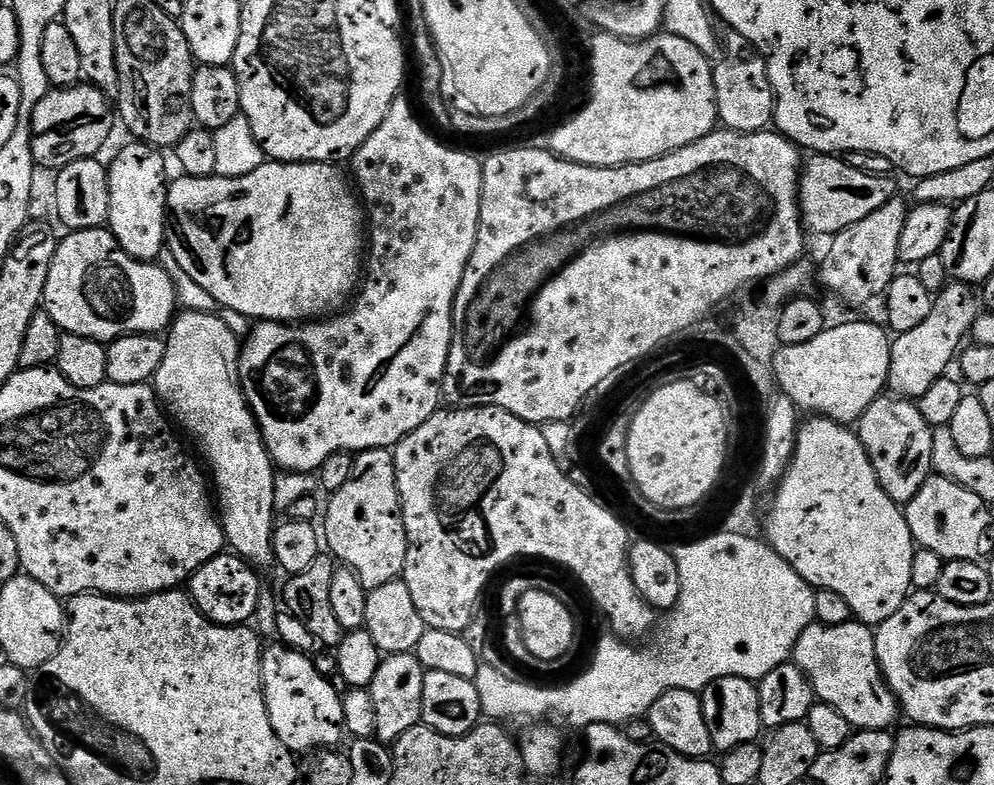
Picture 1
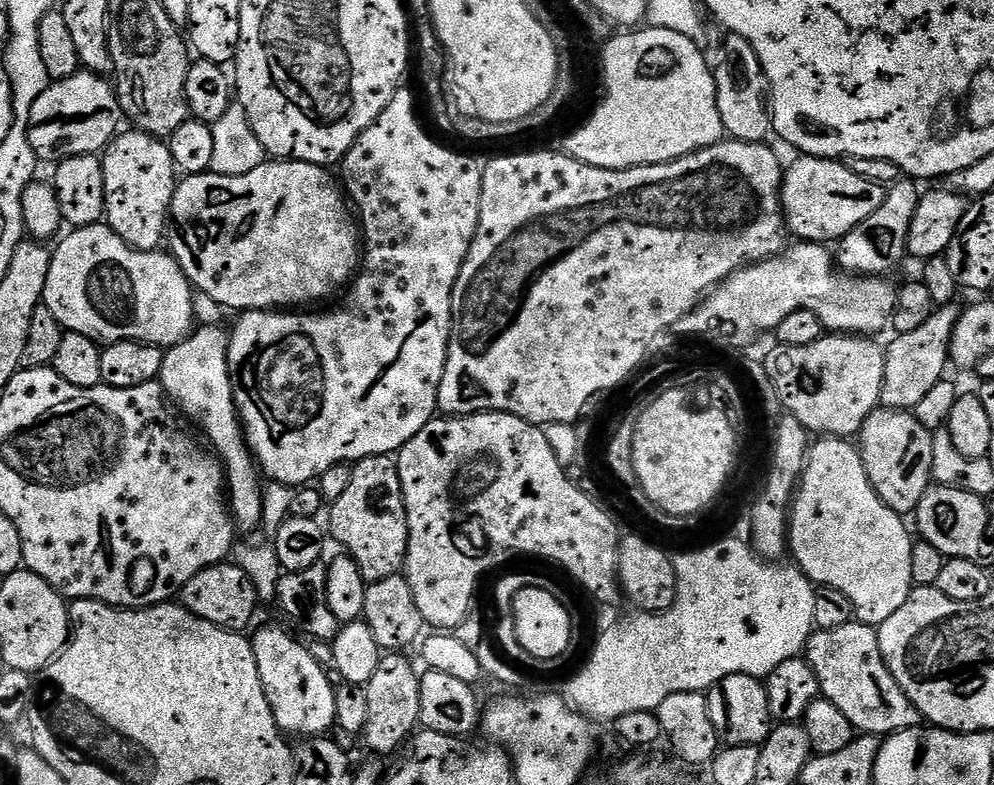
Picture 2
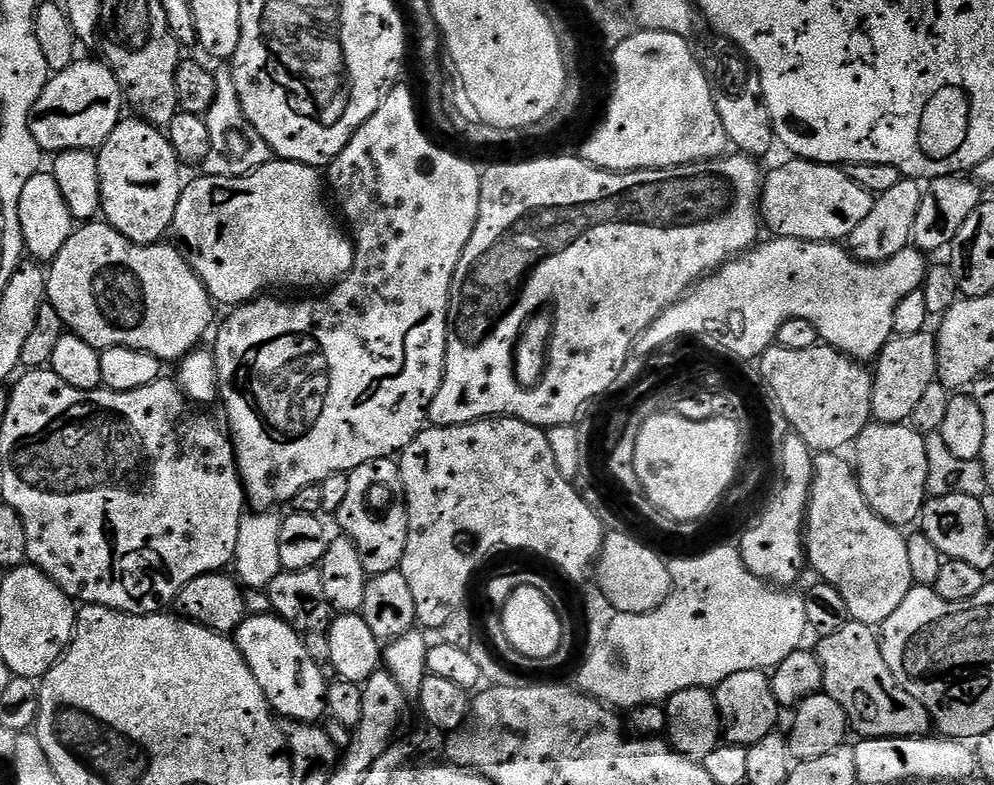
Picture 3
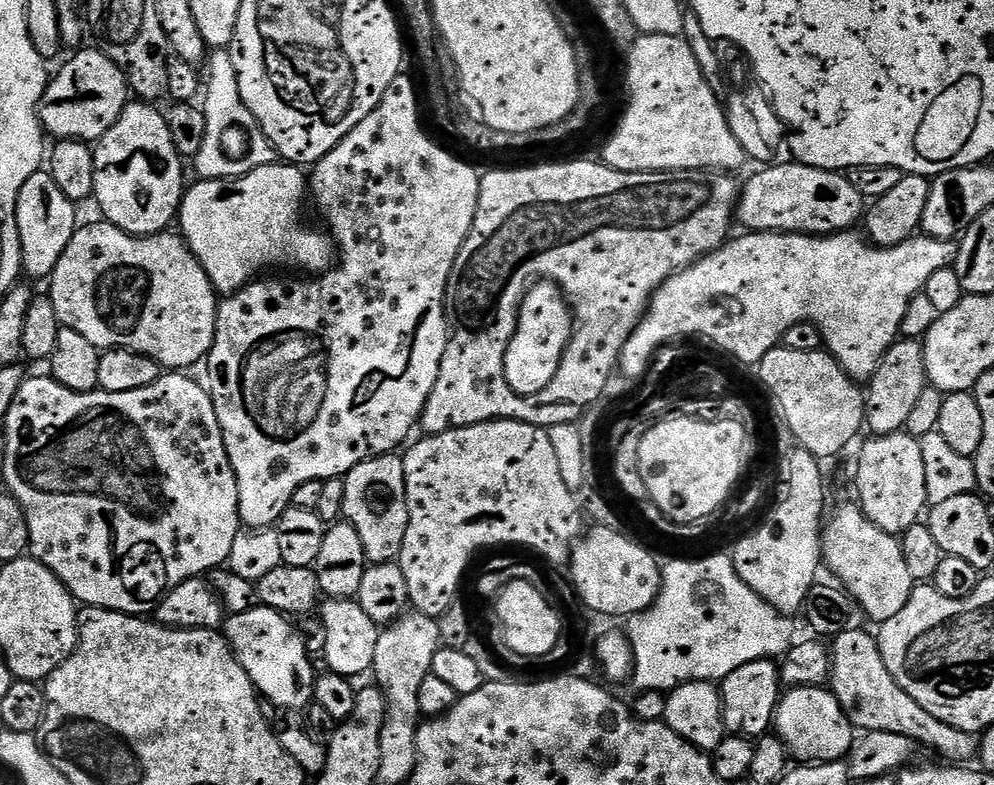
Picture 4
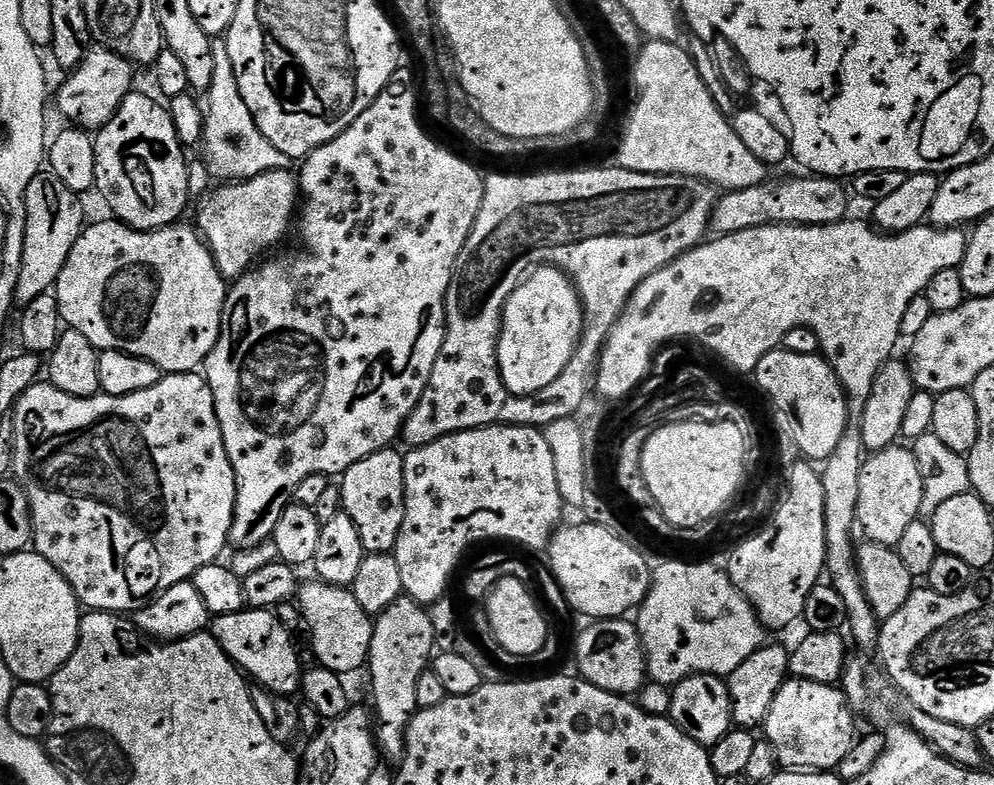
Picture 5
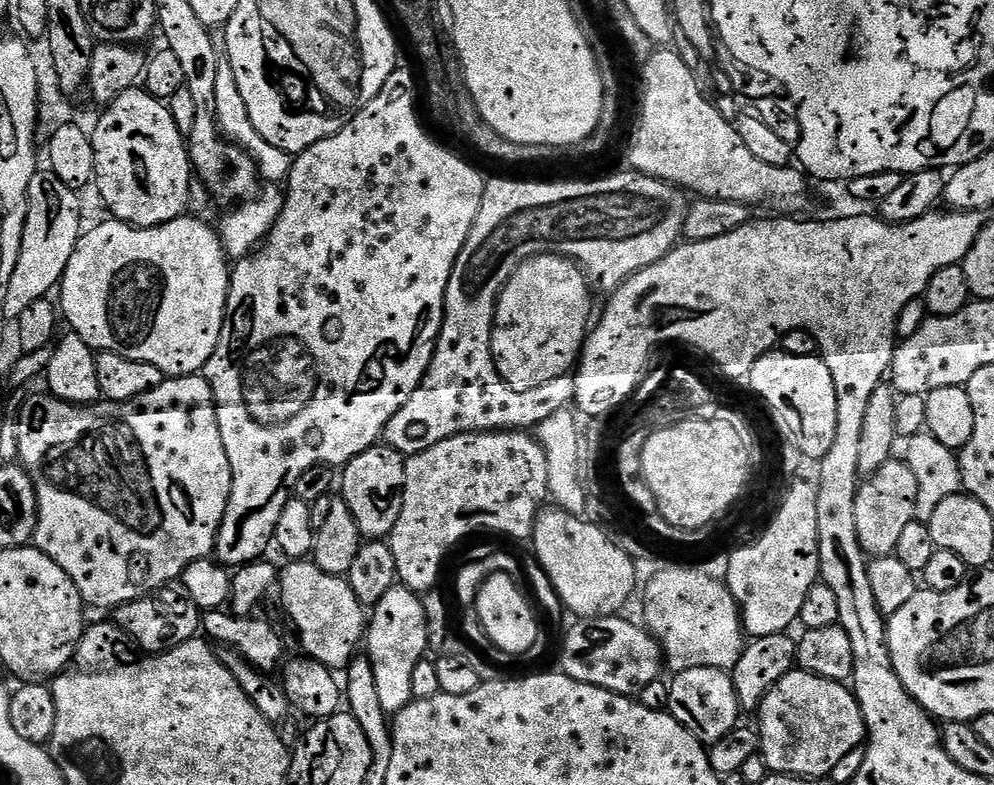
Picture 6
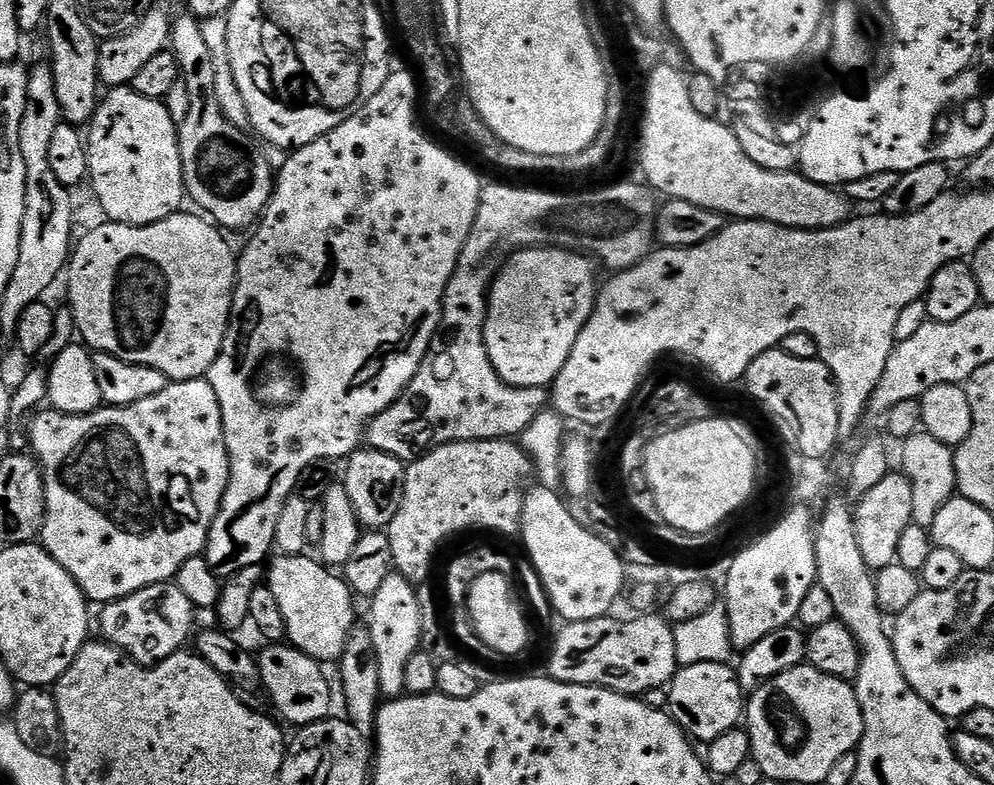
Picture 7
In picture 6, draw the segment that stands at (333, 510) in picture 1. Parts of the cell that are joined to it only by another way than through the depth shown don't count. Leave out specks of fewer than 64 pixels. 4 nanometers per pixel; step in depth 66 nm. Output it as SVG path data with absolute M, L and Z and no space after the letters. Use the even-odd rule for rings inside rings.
M377 446L367 448L351 462L343 465L342 499L346 502L350 514L354 514L354 522L365 541L391 537L398 522L398 514L402 514L405 459L401 452L396 452L387 446Z

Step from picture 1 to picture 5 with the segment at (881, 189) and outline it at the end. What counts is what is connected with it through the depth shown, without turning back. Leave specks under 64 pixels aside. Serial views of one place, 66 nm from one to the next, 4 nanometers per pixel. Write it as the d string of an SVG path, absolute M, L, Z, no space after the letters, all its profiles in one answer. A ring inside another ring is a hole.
M811 174L805 177L805 180L769 178L758 186L724 192L712 207L711 231L716 236L729 236L767 224L837 224L849 215L850 192L840 185L843 183L839 179Z

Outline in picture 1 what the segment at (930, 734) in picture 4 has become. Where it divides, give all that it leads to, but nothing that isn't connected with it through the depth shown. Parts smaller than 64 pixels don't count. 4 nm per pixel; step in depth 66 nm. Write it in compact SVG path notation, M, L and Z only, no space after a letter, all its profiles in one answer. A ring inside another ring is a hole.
M814 622L806 630L802 630L802 638L792 651L792 660L806 674L806 678L812 683L816 692L816 699L821 704L829 704L846 722L850 722L853 729L866 732L882 732L891 729L896 719L901 719L902 713L896 695L890 690L890 686L884 680L884 672L878 662L876 653L876 634L869 625L859 622L849 622L842 626L826 626Z

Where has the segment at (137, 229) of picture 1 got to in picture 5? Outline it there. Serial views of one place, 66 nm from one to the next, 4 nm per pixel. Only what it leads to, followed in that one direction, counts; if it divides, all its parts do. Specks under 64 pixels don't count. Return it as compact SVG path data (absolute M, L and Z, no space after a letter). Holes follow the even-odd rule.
M139 90L129 92L118 106L114 118L95 133L96 141L96 187L102 199L108 203L113 217L130 228L150 232L154 228L166 228L177 223L188 204L188 164L184 161L185 149L174 134L174 122L167 107L159 99L151 100Z

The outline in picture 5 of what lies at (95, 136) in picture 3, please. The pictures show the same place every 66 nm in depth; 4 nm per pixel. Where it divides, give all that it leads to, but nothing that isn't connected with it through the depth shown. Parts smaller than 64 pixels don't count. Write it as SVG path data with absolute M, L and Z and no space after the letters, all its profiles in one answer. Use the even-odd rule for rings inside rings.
M93 46L84 55L84 61L78 67L71 69L69 76L72 77L61 86L57 96L55 93L54 104L56 100L57 110L68 119L69 125L85 130L102 129L106 126L106 122L110 122L110 118L114 118L118 106L122 106L122 102L128 97L129 92L133 91L132 72L134 72L134 66L124 56L114 54L111 48Z

